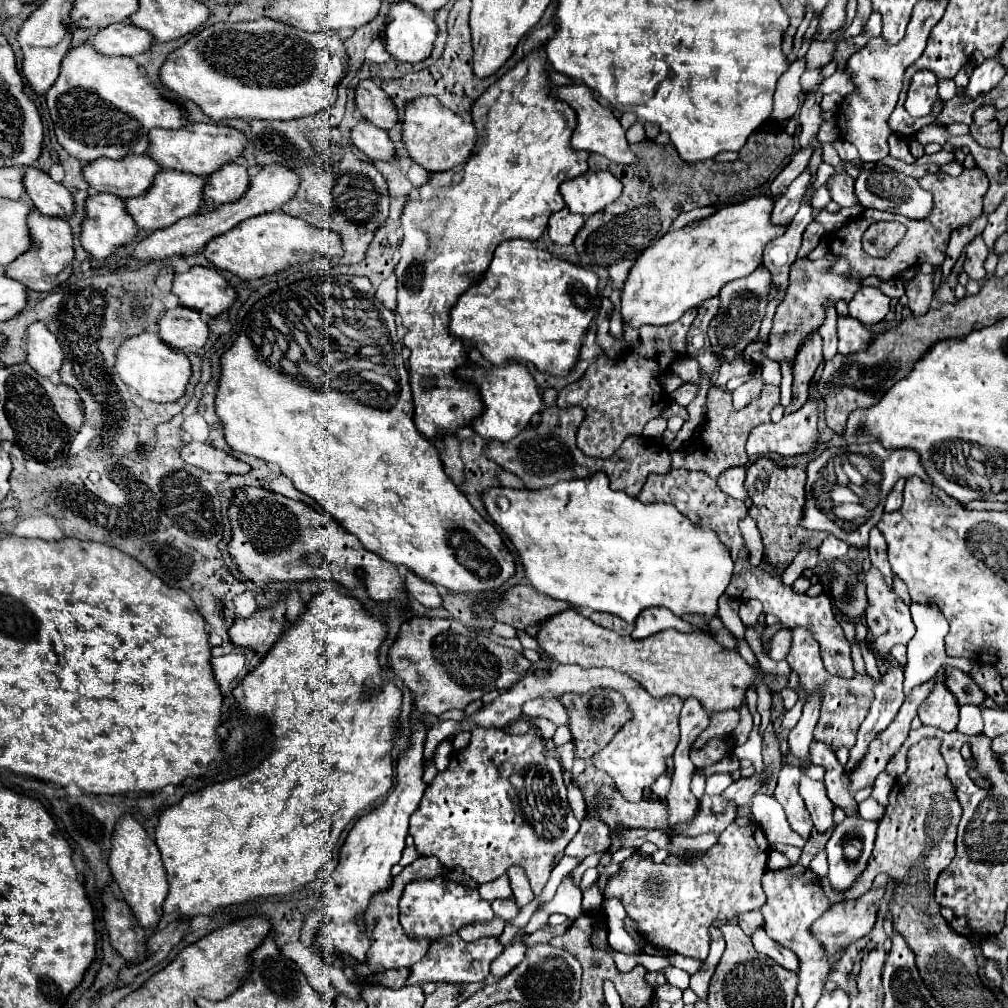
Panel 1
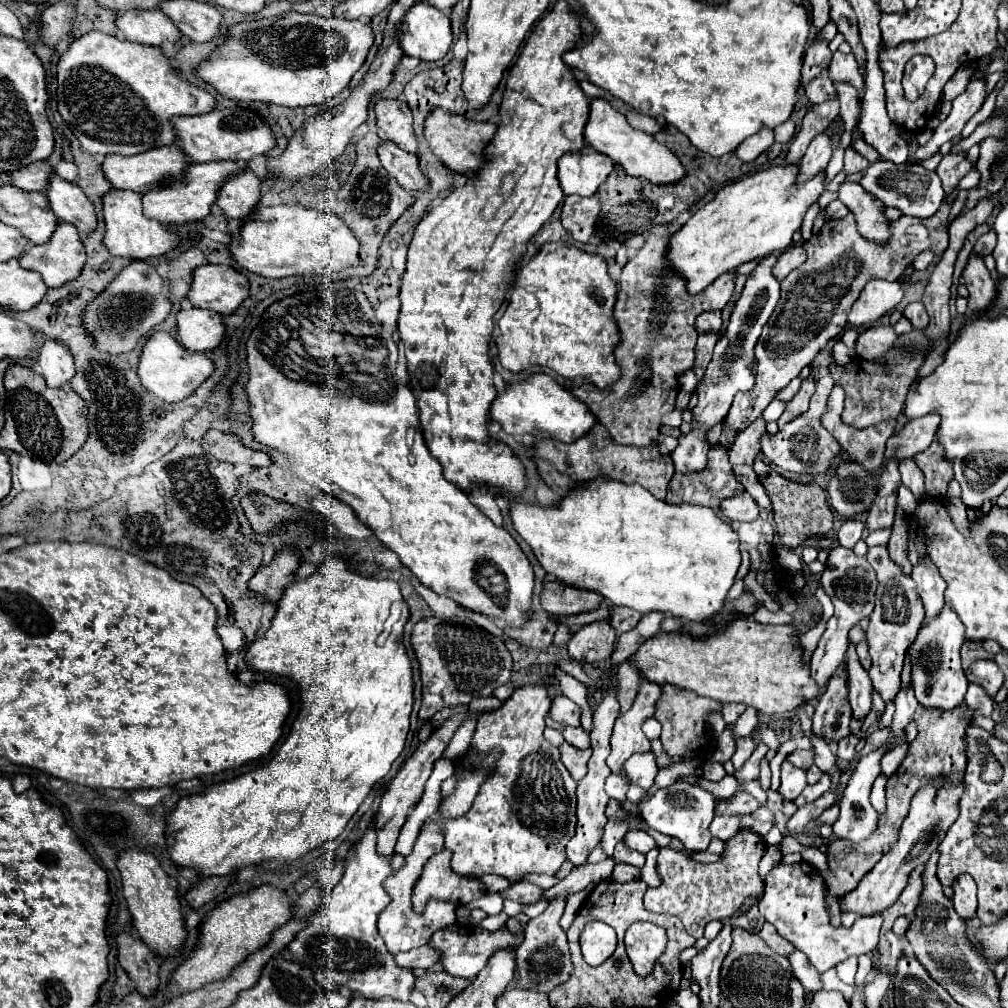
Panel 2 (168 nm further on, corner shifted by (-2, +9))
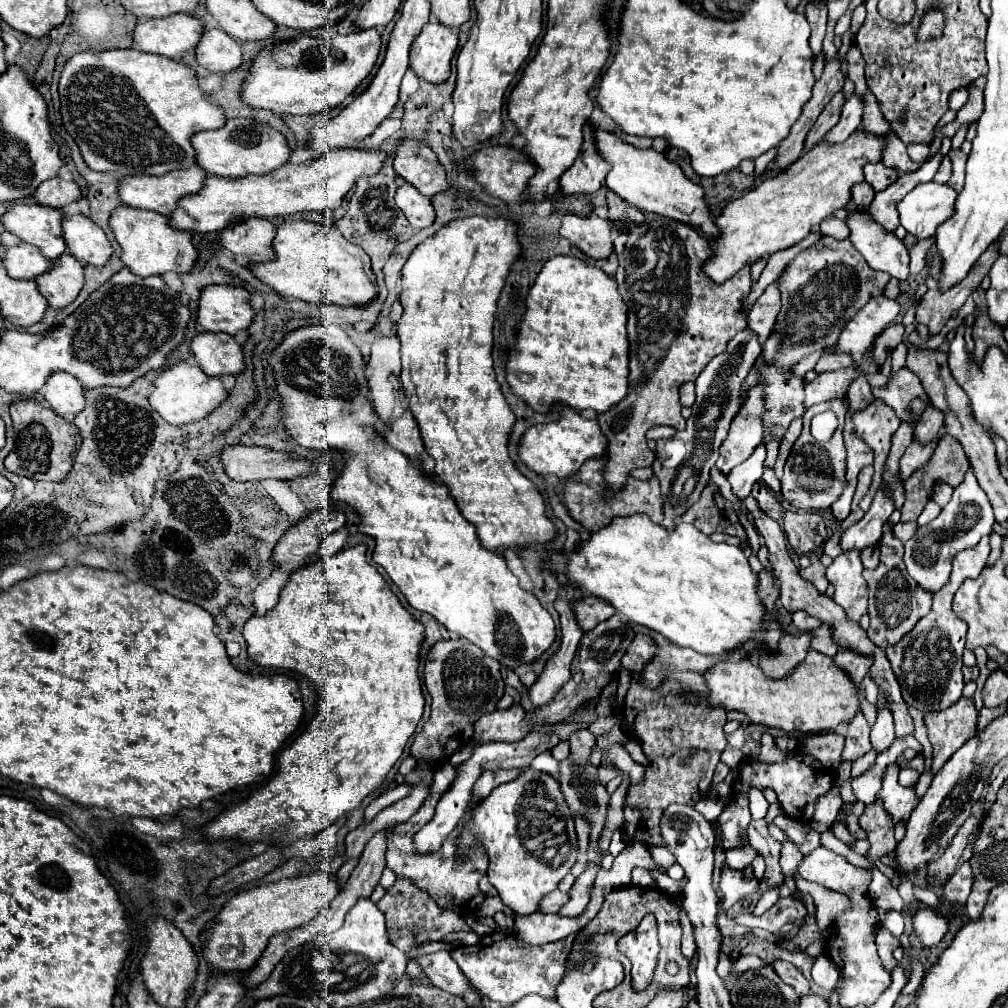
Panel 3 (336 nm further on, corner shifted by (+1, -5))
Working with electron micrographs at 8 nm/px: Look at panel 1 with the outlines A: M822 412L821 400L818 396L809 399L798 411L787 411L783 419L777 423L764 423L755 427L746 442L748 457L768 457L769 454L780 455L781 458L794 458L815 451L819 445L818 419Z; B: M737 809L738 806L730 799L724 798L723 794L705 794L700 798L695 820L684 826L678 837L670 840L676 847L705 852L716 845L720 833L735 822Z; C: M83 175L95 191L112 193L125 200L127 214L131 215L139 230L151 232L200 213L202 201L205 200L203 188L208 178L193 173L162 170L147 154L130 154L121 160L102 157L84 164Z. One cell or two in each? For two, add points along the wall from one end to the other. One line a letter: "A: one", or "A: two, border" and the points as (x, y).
A: one
B: two, border (719, 834), (699, 834), (680, 835)
C: two, border (161, 169), (143, 194), (132, 196), (125, 200)

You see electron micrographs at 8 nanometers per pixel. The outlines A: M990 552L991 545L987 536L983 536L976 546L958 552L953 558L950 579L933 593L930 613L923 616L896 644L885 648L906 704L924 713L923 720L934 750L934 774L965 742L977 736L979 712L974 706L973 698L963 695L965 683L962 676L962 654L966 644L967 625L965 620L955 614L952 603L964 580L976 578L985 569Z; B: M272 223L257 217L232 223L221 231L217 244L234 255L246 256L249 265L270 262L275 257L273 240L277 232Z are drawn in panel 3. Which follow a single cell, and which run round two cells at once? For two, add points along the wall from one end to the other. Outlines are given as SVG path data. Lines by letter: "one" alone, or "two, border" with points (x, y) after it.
A: two, border (962, 694), (947, 707), (928, 711), (924, 715)
B: one

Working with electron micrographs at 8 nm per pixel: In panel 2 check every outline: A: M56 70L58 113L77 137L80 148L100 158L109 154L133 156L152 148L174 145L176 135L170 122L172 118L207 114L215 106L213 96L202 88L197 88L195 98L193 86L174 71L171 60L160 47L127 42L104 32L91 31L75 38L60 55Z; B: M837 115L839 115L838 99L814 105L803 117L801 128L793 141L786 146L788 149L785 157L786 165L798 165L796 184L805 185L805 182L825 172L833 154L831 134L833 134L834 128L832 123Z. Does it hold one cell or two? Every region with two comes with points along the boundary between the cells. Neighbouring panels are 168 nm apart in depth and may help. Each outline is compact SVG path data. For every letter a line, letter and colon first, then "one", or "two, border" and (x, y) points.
A: one
B: two, border (832, 126), (828, 126), (806, 147), (798, 164)

